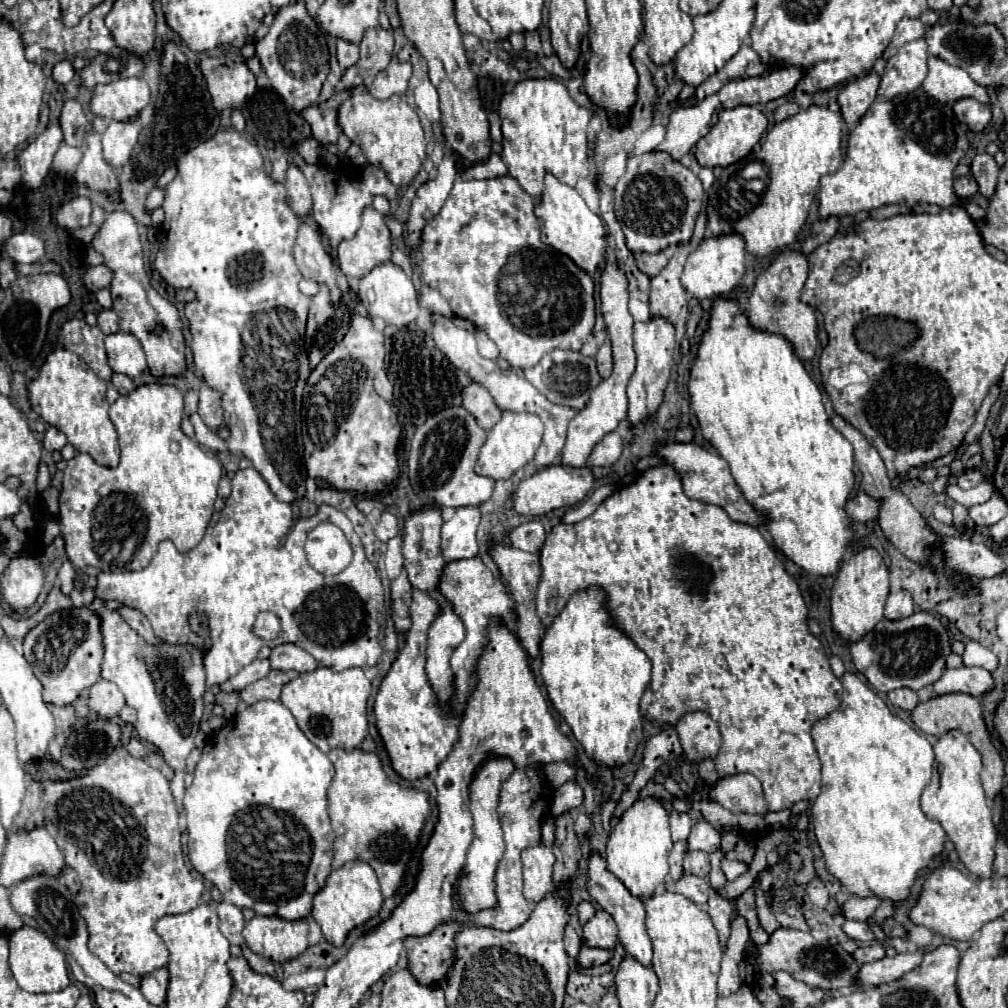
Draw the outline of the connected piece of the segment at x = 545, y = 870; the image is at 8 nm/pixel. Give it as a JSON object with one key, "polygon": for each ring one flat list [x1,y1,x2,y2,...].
{"polygon":[[530,846,522,850,524,864,524,896,530,902,540,902,552,890,554,854,546,846]]}

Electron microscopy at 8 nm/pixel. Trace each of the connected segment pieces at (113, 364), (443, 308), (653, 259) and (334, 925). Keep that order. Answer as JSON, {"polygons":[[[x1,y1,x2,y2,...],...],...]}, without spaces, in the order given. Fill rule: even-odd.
{"polygons":[[[116,332,112,336,106,336,106,354,110,368,118,374,136,378,146,370,144,350,132,334]],[[430,286,422,288,422,292,420,292,420,304,426,306,426,308,430,308,432,312,440,312,440,314,444,314,444,316,448,316,448,318,454,316,452,310,450,310,450,306,448,306,448,302,440,296,440,292,436,292,436,290,430,288]],[[636,252,634,256,636,256,636,262,638,262,638,268,648,276,656,276,656,272,660,272,668,264,668,258,666,258,664,252,658,252,658,254]],[[356,860,356,862,344,864,344,868,340,868,340,870,332,870,326,886,314,898,312,918,320,924,322,934,330,944,342,946,352,928,378,916,382,902,384,902,384,898,380,894,380,884,376,880,376,874,372,872,372,868,368,864]]]}

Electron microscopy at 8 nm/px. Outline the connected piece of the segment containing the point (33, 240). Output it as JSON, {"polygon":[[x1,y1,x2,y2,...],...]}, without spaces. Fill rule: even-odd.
{"polygon":[[28,232,12,234,6,244,6,252,18,264,34,264,44,258,44,242]]}

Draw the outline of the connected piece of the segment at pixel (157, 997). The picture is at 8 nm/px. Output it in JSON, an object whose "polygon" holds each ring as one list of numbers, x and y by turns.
{"polygon":[[168,966,156,968,154,972,148,972,140,978,140,992,146,996,150,1004,164,1006,166,1004,166,988,168,988]]}

